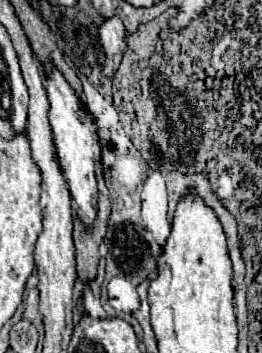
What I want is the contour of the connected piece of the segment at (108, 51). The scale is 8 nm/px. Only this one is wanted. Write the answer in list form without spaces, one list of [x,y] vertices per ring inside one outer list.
[[[119,17],[107,19],[99,29],[99,37],[101,37],[103,53],[105,53],[103,75],[111,79],[115,75],[115,71],[119,69],[119,63],[121,63],[121,57],[123,57],[123,51],[125,51],[127,33],[125,33],[123,21]]]

